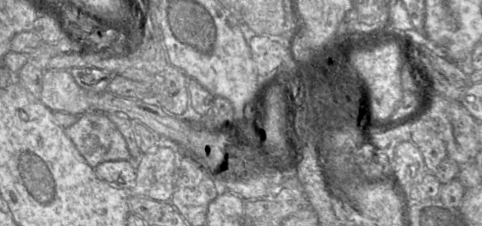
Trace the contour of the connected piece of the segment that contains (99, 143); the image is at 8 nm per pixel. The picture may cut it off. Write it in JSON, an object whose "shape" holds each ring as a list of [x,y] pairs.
{"shape":[[[88,111],[64,131],[93,169],[106,161],[131,160],[125,138],[104,113]]]}

